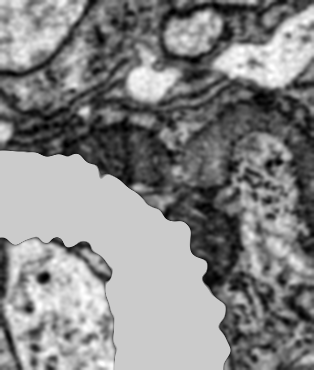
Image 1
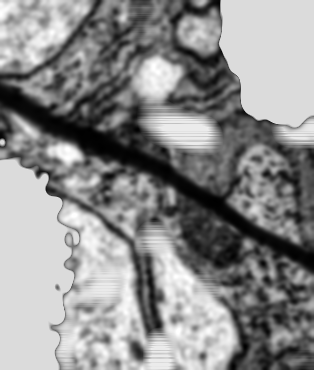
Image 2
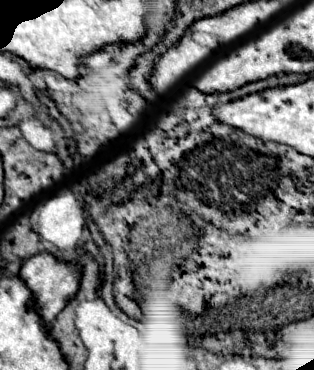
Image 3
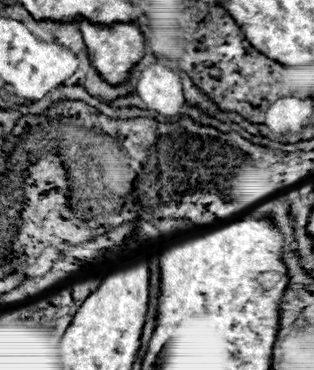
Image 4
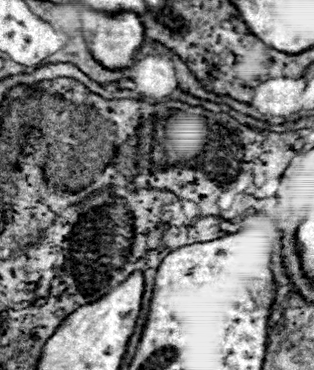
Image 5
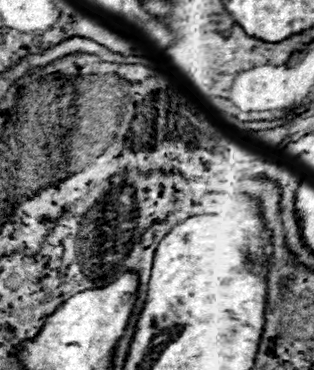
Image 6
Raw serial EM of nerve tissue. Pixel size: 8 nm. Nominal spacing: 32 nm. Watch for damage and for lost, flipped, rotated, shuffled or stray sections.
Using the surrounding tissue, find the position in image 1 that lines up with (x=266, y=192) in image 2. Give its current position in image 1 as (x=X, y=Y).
(x=267, y=183)

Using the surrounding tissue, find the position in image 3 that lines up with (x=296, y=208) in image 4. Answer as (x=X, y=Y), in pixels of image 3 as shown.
(x=137, y=63)

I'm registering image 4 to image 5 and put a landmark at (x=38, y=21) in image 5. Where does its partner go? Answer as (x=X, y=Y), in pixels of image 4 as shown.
(x=41, y=46)

